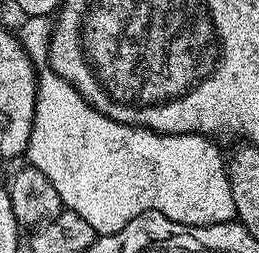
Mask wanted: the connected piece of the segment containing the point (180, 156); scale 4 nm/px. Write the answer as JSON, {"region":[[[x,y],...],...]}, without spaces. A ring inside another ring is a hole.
{"region":[[[26,16],[23,21],[19,40],[37,68],[37,102],[27,150],[28,164],[51,179],[68,212],[83,215],[98,235],[119,231],[127,227],[131,219],[144,213],[162,213],[167,219],[184,225],[218,225],[236,218],[227,161],[224,156],[221,158],[221,149],[213,142],[216,140],[204,133],[156,133],[138,125],[124,125],[103,115],[83,99],[75,86],[49,66],[49,40],[53,38],[54,18]]]}

